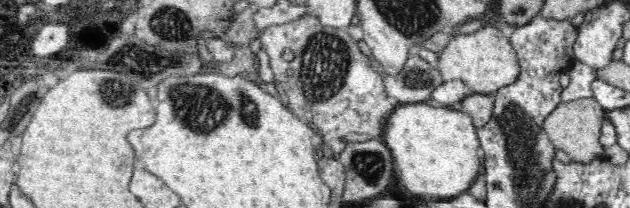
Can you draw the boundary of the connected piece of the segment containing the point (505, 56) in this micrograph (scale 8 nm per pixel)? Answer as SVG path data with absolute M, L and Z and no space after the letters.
M493 20L483 24L483 28L477 32L453 36L445 50L441 50L436 67L445 81L461 79L473 93L481 94L493 94L498 88L512 83L519 73L515 49L509 44L509 39L505 38L502 26L493 28Z

